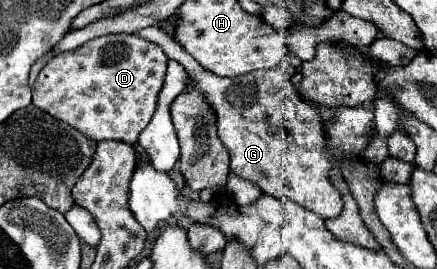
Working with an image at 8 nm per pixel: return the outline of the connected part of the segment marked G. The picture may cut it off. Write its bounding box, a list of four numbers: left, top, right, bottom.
[137,27,343,219]

